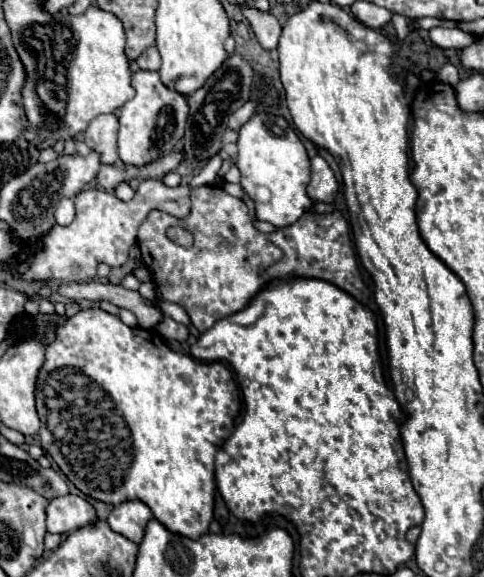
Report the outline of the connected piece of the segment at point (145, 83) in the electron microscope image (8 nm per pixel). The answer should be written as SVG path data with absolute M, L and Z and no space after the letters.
M137 70L133 72L133 88L135 96L121 106L117 112L119 116L119 158L125 164L143 166L159 156L175 150L183 138L187 116L189 116L189 104L187 96L167 88L159 72L155 70Z

